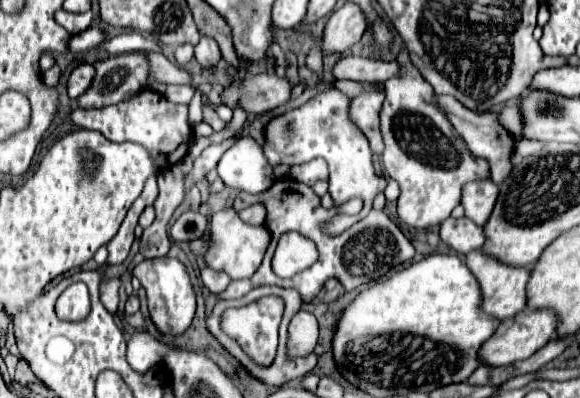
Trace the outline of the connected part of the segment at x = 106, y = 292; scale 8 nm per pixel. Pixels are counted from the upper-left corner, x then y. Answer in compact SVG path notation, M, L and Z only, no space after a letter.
M119 278L104 280L100 285L100 300L111 313L115 313L118 309L120 285Z

